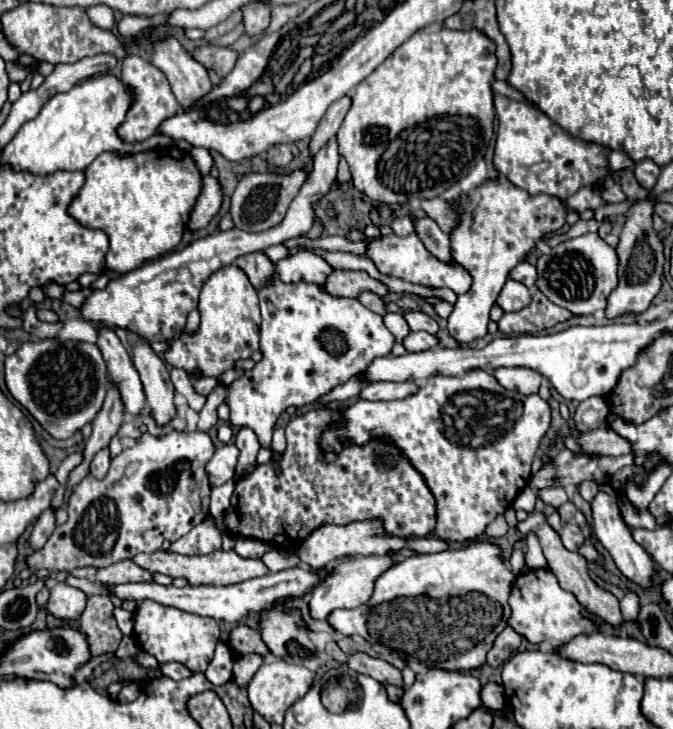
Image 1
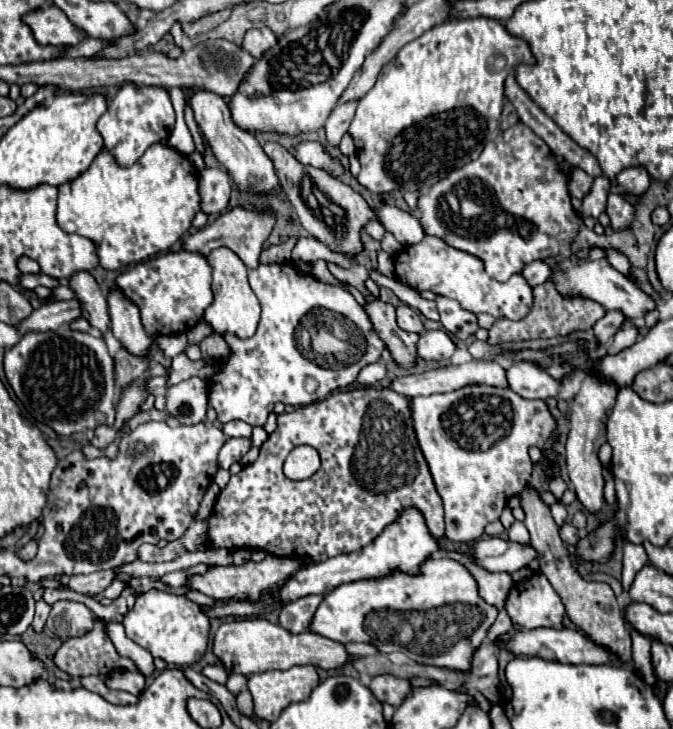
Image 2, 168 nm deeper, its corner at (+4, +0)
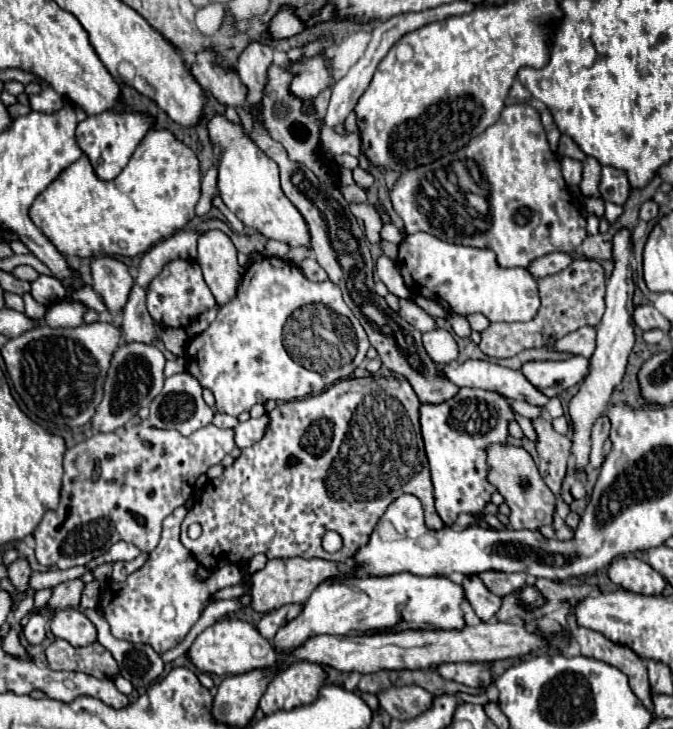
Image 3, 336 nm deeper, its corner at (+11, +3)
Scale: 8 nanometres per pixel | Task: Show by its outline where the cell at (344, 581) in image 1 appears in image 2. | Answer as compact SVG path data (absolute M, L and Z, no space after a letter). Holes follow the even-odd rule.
M306 596L306 598L294 600L290 604L284 604L278 624L292 634L300 634L300 632L308 630L308 624L320 602L322 602L322 596Z

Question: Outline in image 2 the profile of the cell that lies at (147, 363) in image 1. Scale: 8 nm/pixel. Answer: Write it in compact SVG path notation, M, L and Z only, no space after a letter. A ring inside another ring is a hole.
M112 288L108 292L108 310L110 318L114 318L114 328L110 324L112 334L122 342L122 346L128 348L130 354L144 356L152 344L152 338L144 332L136 304L132 304L132 300L128 300L120 288Z

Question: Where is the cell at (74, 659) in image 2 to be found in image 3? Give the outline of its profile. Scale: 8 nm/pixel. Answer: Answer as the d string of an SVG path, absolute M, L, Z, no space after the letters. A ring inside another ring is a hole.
M55 639L47 647L47 661L49 667L55 671L83 671L87 675L99 677L99 679L115 679L119 675L117 661L113 655L101 645L101 643L91 643L85 647L73 647L67 641Z

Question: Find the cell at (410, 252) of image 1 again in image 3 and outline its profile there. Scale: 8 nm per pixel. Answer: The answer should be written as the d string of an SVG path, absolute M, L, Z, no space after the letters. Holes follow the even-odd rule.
M429 233L407 235L399 243L399 271L411 293L435 297L449 313L483 313L489 321L531 321L539 309L537 281L527 269L501 269L489 249L463 247Z

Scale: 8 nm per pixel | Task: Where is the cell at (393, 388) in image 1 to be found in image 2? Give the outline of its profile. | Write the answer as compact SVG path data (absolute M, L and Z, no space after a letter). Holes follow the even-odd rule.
M457 349L447 366L440 366L436 369L424 372L424 374L410 374L410 376L402 376L396 378L392 382L392 390L412 398L412 396L430 396L430 394L438 394L438 392L454 392L460 390L464 386L472 386L472 384L488 384L494 388L508 388L508 380L506 380L506 370L494 362L494 360L476 360L466 349Z

